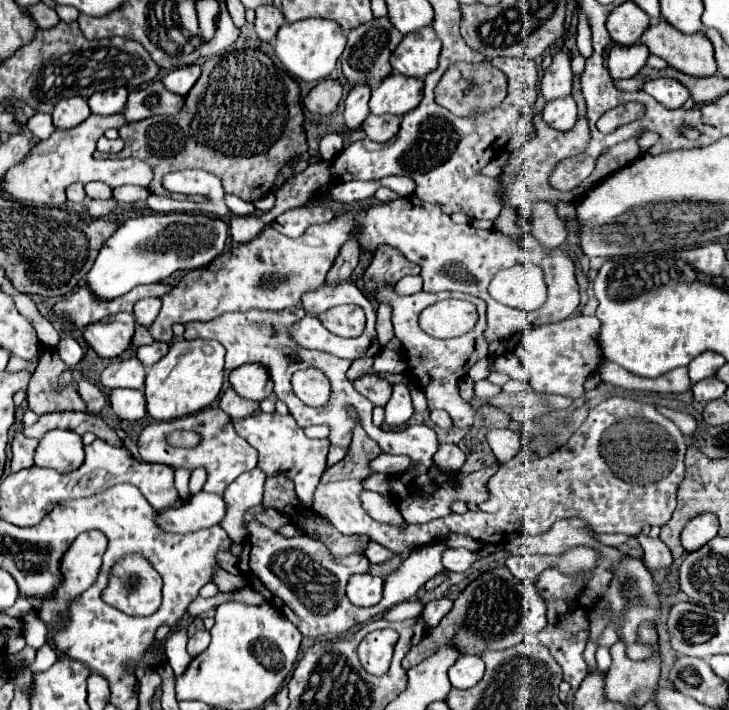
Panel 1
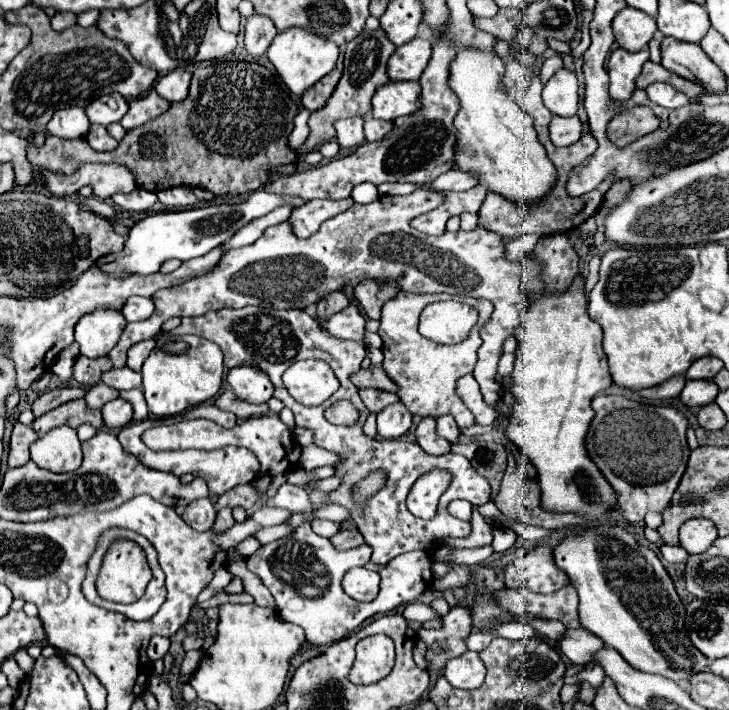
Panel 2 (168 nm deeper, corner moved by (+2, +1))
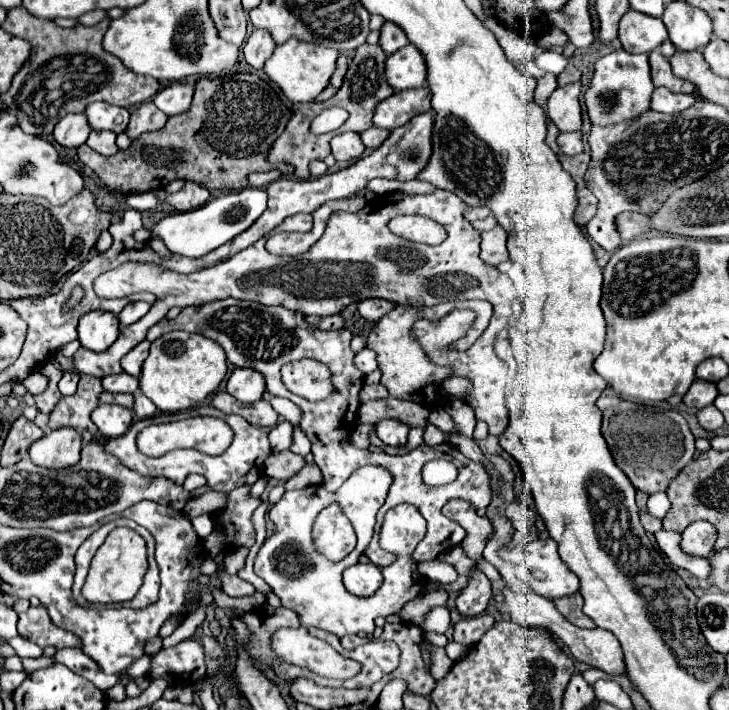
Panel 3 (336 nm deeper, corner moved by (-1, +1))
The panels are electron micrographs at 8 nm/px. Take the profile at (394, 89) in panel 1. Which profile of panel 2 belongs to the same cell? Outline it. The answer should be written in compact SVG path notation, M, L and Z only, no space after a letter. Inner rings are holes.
M388 82L372 98L372 116L378 120L396 120L414 114L420 108L420 82Z

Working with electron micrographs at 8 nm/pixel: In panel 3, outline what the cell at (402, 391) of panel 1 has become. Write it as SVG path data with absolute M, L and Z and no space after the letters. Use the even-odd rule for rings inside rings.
M381 420L377 424L377 436L385 446L403 446L407 442L409 426L405 426L401 420Z

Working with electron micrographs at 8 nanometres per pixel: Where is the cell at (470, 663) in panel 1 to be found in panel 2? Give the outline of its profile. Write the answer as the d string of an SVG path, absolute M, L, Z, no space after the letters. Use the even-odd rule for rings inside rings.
M466 650L462 656L456 656L454 660L446 662L444 676L456 688L472 690L472 688L478 688L484 682L486 668L484 668L478 652Z

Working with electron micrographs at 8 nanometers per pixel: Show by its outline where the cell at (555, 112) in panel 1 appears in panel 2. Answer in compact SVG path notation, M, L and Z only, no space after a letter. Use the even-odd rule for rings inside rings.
M554 116L550 122L550 138L554 146L572 146L574 142L578 142L582 136L582 126L578 116L572 118L562 118L562 116Z

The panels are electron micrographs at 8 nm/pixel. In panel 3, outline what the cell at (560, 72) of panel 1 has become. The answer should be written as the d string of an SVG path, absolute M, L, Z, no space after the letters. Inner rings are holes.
M581 82L559 86L547 102L547 114L561 132L581 128Z

